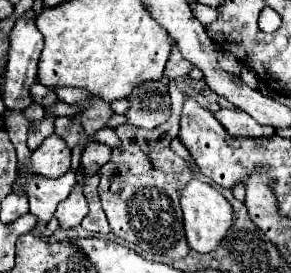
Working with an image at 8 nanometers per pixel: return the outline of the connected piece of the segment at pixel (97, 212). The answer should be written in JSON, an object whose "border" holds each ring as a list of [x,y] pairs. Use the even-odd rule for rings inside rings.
{"border":[[[98,175],[90,177],[86,183],[84,183],[84,195],[86,195],[86,201],[88,201],[88,215],[83,219],[80,224],[81,227],[92,233],[104,233],[108,235],[110,233],[110,227],[108,227],[108,221],[106,221],[106,215],[102,211],[102,205],[100,205],[100,199],[98,199]]]}

